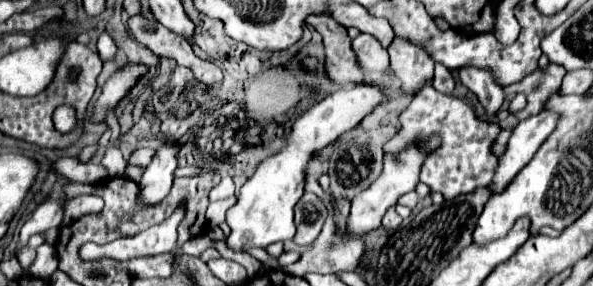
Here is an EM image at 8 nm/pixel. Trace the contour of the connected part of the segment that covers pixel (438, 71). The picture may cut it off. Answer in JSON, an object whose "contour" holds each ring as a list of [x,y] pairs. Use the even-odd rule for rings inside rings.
{"contour":[[[435,65],[435,77],[433,77],[431,85],[433,85],[435,89],[439,89],[441,93],[451,95],[453,89],[455,89],[455,77],[453,77],[453,73],[451,73],[449,69],[445,69],[443,65]]]}

